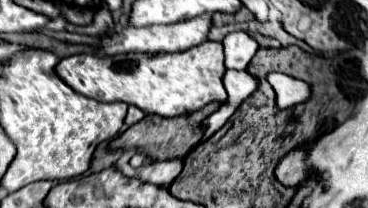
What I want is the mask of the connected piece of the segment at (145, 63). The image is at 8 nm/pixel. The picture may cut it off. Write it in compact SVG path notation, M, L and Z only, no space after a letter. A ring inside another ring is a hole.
M203 41L183 53L131 53L131 55L71 55L61 59L57 65L59 77L69 83L75 91L85 97L113 103L123 101L139 107L141 111L175 117L203 109L205 105L227 99L221 77L225 73L223 65L223 45L217 41Z

